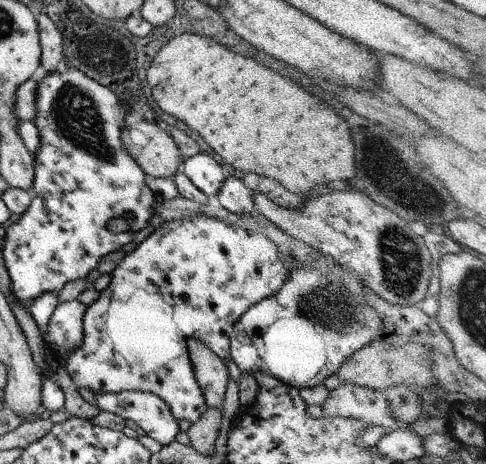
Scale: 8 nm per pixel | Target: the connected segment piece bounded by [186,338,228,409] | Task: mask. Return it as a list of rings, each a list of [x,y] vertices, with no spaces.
[[[196,338],[186,340],[186,351],[194,379],[199,390],[203,393],[207,406],[221,409],[228,377],[224,362]]]

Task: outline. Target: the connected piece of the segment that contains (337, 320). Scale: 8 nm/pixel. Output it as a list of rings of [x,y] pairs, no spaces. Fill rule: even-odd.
[[[317,260],[288,271],[277,292],[250,306],[235,321],[229,333],[230,358],[241,372],[253,377],[255,371],[263,371],[296,389],[321,385],[324,378],[337,374],[348,356],[369,344],[379,328],[377,313],[364,301],[366,290],[358,285],[356,272],[345,271],[331,260],[323,267],[321,260]]]

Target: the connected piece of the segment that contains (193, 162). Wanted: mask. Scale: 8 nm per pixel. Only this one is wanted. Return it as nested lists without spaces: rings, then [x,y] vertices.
[[[205,152],[183,160],[181,171],[195,185],[195,188],[207,196],[217,194],[221,183],[226,178],[221,171],[221,166]]]

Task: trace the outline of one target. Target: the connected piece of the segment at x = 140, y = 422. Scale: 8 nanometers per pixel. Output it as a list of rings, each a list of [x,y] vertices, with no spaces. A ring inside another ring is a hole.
[[[121,391],[118,393],[95,393],[98,410],[117,414],[123,420],[133,420],[149,438],[161,446],[174,440],[177,420],[169,407],[157,395],[147,391]]]

